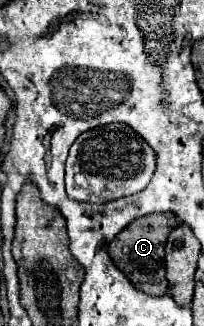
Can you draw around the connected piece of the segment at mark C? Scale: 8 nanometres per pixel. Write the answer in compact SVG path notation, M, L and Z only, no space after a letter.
M172 211L166 213L152 213L140 219L134 219L128 227L124 227L116 239L108 245L108 253L116 267L144 293L148 295L164 295L168 293L166 269L164 269L164 243L170 231L176 227L176 215Z

